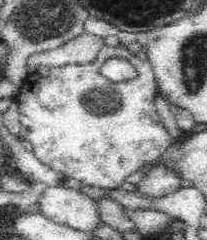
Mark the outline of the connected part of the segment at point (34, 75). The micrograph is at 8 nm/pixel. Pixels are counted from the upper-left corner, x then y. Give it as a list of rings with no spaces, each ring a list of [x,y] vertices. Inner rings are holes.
[[[103,44],[103,47],[99,49],[97,57],[90,60],[89,63],[67,63],[65,65],[53,65],[50,67],[50,74],[41,75],[37,70],[29,72],[25,79],[23,79],[22,88],[20,94],[17,96],[19,121],[21,123],[21,134],[25,140],[31,142],[33,145],[34,155],[41,161],[41,163],[53,168],[57,172],[64,174],[65,176],[74,177],[79,181],[81,185],[92,185],[103,188],[118,189],[123,183],[125,177],[136,171],[142,164],[153,160],[158,157],[158,153],[165,150],[169,143],[172,141],[167,129],[161,124],[160,115],[155,111],[155,104],[153,102],[154,94],[157,91],[157,85],[155,81],[154,71],[150,62],[140,54],[131,54],[127,47],[123,44],[119,46],[109,46]],[[110,57],[122,57],[133,64],[133,67],[137,70],[137,77],[133,79],[121,79],[121,81],[111,81],[104,75],[101,75],[100,67],[101,63],[105,63]]]

